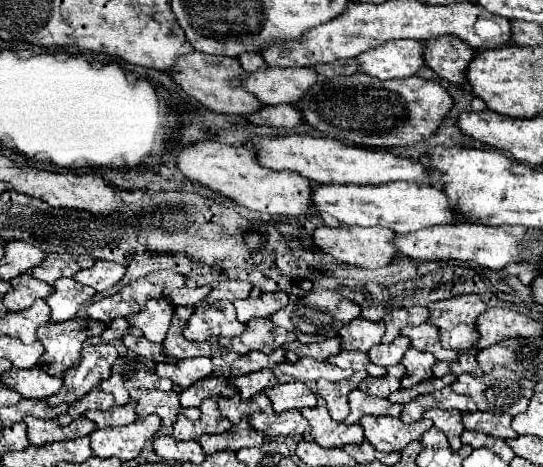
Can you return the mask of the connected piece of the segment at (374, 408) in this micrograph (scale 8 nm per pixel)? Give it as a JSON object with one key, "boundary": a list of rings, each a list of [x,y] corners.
{"boundary":[[[353,390],[349,394],[349,408],[351,414],[347,416],[345,424],[355,424],[367,414],[387,414],[387,416],[399,416],[401,414],[401,404],[391,404],[387,398],[377,398],[369,396],[361,390]]]}

